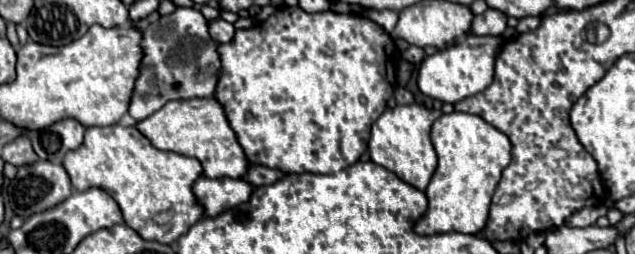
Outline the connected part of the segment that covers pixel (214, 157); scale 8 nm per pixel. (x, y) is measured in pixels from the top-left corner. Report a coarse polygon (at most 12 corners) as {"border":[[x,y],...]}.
{"border":[[215,98],[173,100],[135,128],[207,178],[249,162]]}

